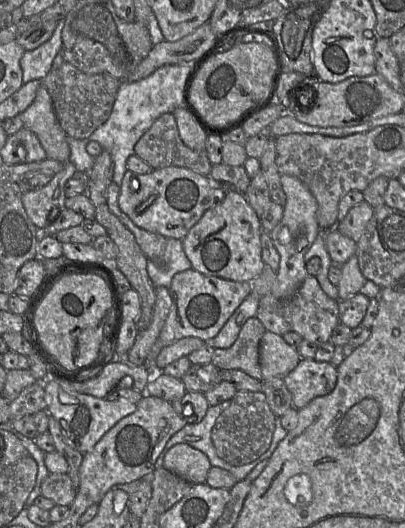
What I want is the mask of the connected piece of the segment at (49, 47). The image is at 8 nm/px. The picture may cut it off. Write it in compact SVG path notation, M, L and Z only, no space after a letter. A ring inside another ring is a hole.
M58 25L51 38L33 50L24 52L20 66L23 83L32 80L42 81L52 68L53 60L62 50L62 25Z

